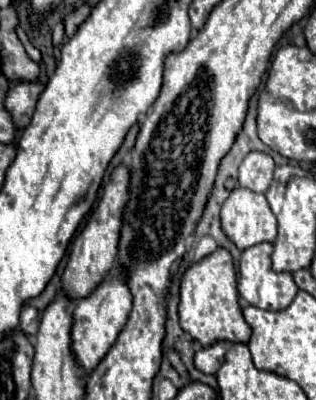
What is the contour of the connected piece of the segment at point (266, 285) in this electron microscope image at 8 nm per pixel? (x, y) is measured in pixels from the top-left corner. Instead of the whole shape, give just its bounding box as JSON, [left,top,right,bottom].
[237,242,299,310]

